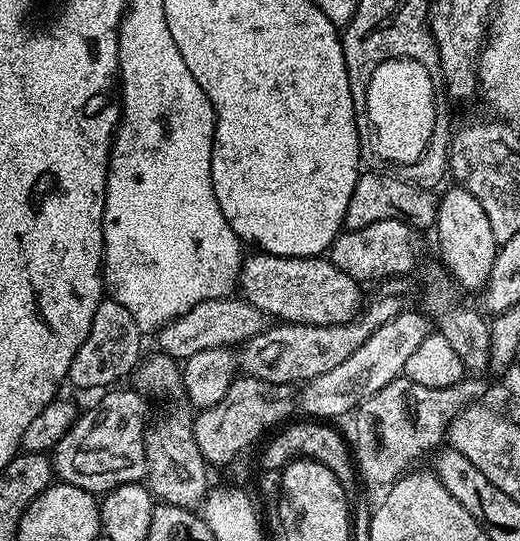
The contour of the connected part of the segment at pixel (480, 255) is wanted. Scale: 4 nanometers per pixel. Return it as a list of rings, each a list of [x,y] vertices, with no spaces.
[[[453,187],[446,193],[441,193],[438,205],[436,229],[438,228],[438,252],[442,255],[440,263],[450,273],[453,283],[459,289],[481,290],[485,288],[486,280],[492,274],[492,262],[496,262],[500,241],[492,234],[492,222],[488,222],[484,206],[476,202],[468,189]]]

